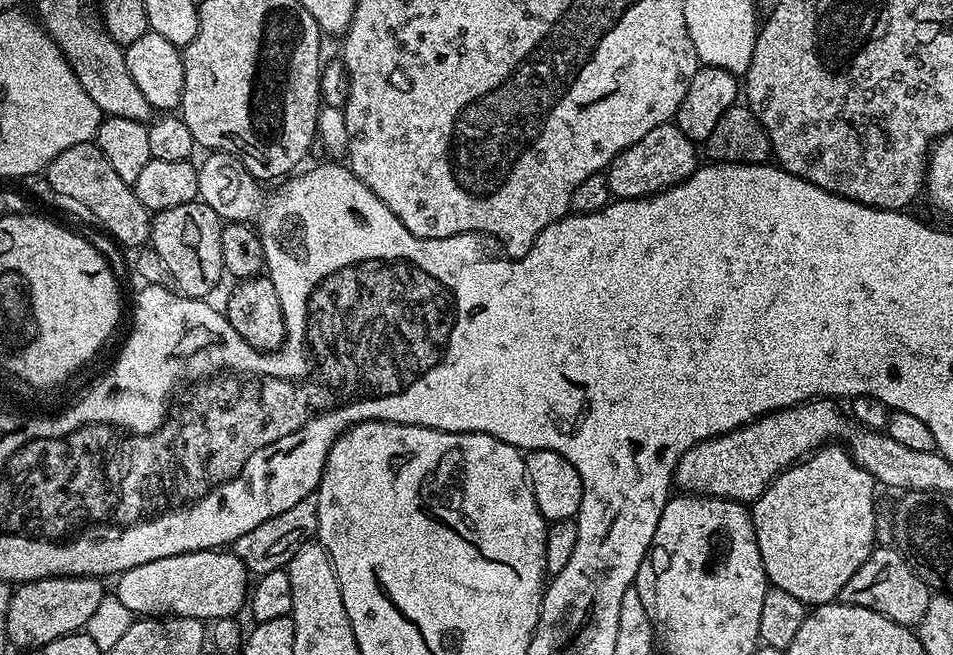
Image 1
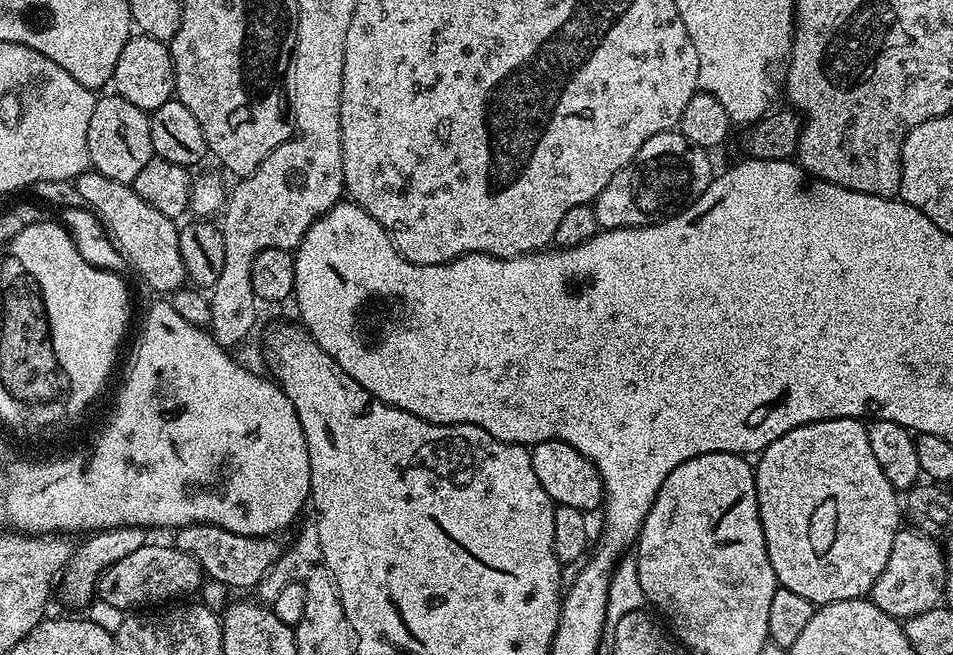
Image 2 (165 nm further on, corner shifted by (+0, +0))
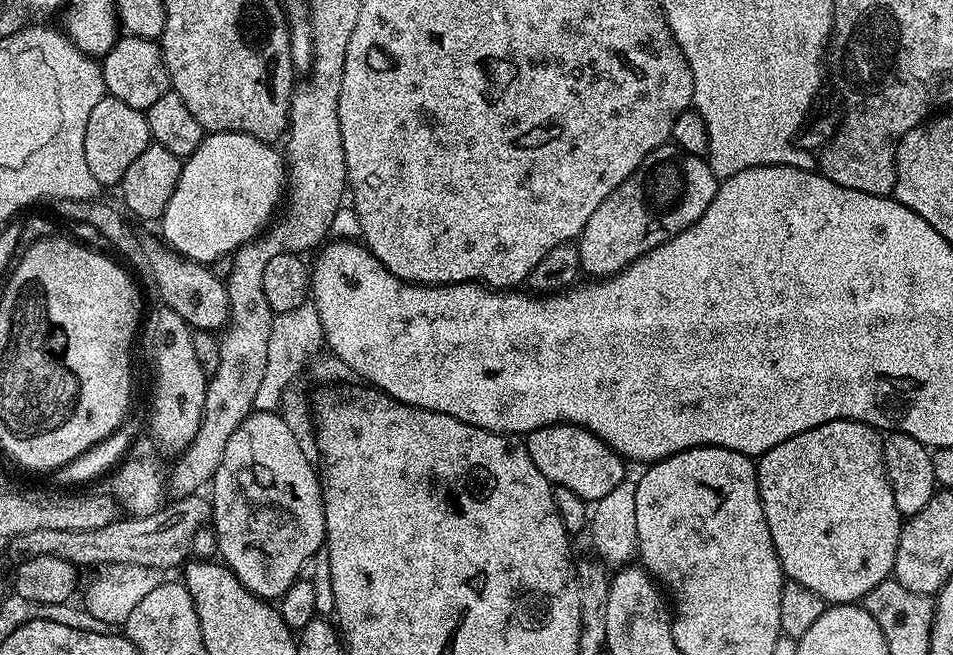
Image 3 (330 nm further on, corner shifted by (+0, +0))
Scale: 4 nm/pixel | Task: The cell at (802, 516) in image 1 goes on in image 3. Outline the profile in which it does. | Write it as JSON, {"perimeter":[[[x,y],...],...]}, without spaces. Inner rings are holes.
{"perimeter":[[[857,420],[826,422],[814,430],[794,434],[794,438],[786,438],[786,442],[778,442],[778,446],[774,446],[759,457],[755,461],[755,465],[762,510],[766,514],[766,526],[770,526],[770,538],[774,542],[774,550],[780,559],[780,569],[787,579],[802,582],[802,586],[814,590],[814,594],[821,596],[829,605],[834,605],[863,601],[865,594],[874,590],[874,586],[878,586],[878,582],[889,579],[893,575],[892,567],[896,561],[902,517],[898,506],[894,506],[894,490],[888,481],[888,471],[884,468],[884,440],[877,429]]]}

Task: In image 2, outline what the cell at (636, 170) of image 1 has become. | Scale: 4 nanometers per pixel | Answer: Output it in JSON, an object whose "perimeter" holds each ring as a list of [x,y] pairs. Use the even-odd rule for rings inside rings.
{"perimeter":[[[678,130],[654,134],[642,142],[642,150],[597,194],[594,201],[596,222],[601,229],[641,228],[658,224],[693,204],[710,186],[714,169],[707,151],[692,144]]]}

